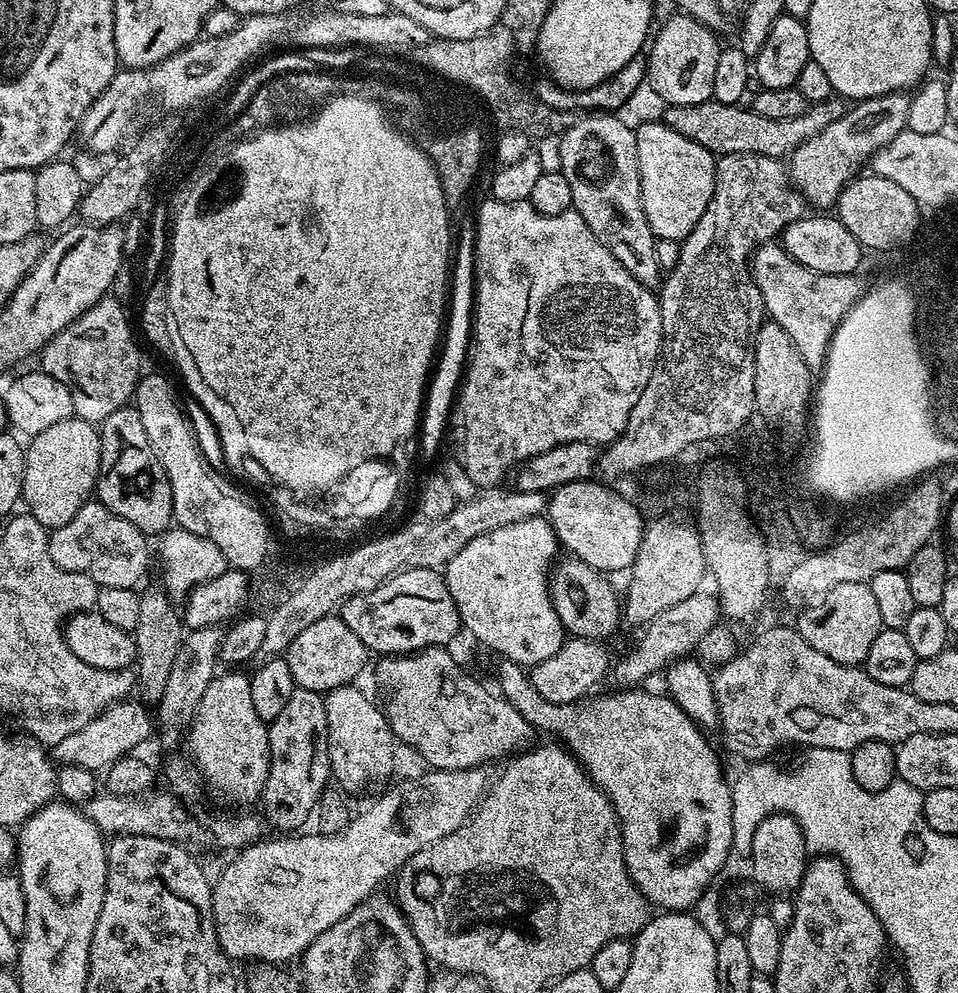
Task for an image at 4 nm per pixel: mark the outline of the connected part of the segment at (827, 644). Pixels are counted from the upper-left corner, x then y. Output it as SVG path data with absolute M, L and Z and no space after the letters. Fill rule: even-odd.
M867 583L836 585L817 603L805 607L799 616L800 636L806 638L814 650L822 650L826 658L834 658L834 662L849 666L863 665L866 654L870 654L870 645L884 627L882 614L878 614L878 601Z

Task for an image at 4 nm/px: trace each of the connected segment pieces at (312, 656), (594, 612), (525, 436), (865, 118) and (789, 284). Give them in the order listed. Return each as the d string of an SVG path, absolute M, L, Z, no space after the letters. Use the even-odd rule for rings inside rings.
M338 614L318 618L306 630L301 630L290 642L286 659L290 666L290 674L294 678L297 688L314 690L321 694L334 690L338 686L353 683L356 675L368 664L370 651L363 644L362 639L346 626Z
M570 556L561 559L549 575L549 590L556 590L556 599L552 601L555 613L564 630L575 639L599 640L608 639L622 625L622 604L616 600L616 592L607 580L605 573L594 569L580 559ZM564 560L564 561L563 561Z
M491 198L485 200L485 204L477 210L474 221L474 319L470 324L470 351L466 356L466 367L458 389L458 406L453 407L450 413L450 440L452 436L453 446L460 448L458 459L470 482L474 482L477 489L492 490L508 471L511 473L517 466L523 465L524 461L550 450L555 444L586 440L593 446L607 446L618 439L626 430L626 422L630 418L630 410L634 410L634 402L638 402L642 390L646 390L646 382L650 382L654 374L664 342L664 327L657 293L641 284L635 285L636 292L596 292L588 300L592 288L598 287L600 280L623 277L625 271L622 262L618 262L618 258L614 258L610 250L606 250L606 246L598 242L598 238L594 238L590 226L582 222L575 210L547 216L538 214L534 206L527 202L511 204Z
M887 92L885 96L872 96L852 106L850 112L845 111L814 138L802 142L792 151L787 161L789 177L801 196L813 209L828 210L835 205L848 183L861 175L860 168L871 161L872 155L882 150L888 142L894 142L898 134L905 131L910 118L911 95L904 92Z
M776 242L761 244L750 257L750 267L752 279L755 280L764 299L765 313L772 322L780 325L782 330L790 336L794 346L798 348L798 352L805 359L808 368L811 370L822 369L836 328L862 295L859 275L835 276L834 274L815 272L810 270L810 266L802 266L802 262L795 260L783 246Z

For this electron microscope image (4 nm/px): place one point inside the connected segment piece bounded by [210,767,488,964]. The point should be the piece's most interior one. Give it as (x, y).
(274, 897)

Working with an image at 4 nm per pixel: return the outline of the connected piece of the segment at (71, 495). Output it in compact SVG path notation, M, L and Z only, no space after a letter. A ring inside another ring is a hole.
M73 418L70 420L63 420L62 422L54 422L54 426L46 426L46 430L42 430L42 434L31 437L27 443L24 453L24 477L22 478L23 507L28 507L25 508L27 515L32 516L44 528L51 530L66 526L66 522L70 522L70 518L74 518L74 514L78 514L78 510L82 510L82 506L93 499L96 490L98 470L100 469L100 429L97 425L90 423L88 420Z

